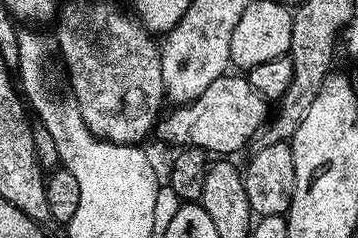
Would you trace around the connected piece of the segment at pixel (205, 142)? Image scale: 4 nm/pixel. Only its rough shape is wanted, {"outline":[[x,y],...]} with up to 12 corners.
{"outline":[[248,76],[215,79],[170,108],[155,136],[173,147],[233,155],[271,105]]}

